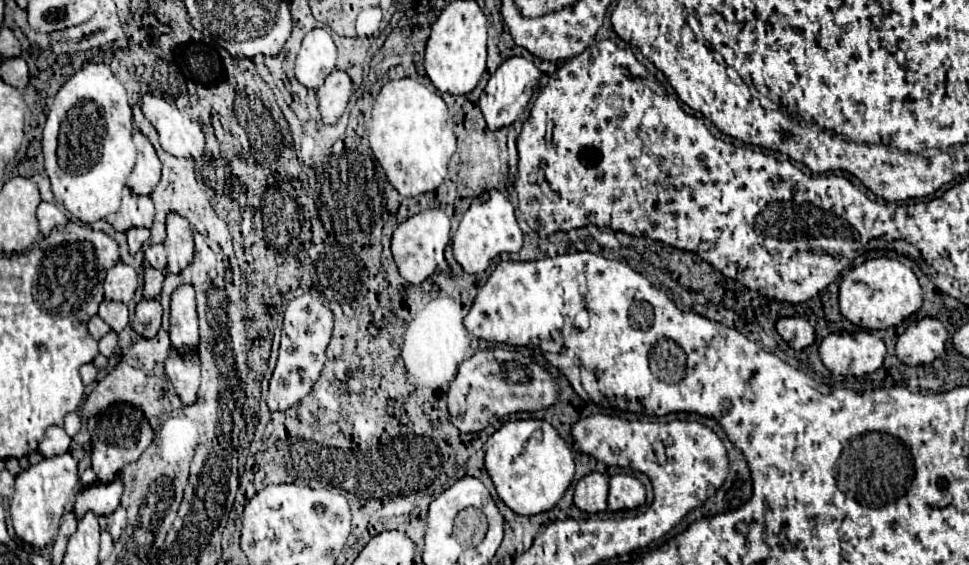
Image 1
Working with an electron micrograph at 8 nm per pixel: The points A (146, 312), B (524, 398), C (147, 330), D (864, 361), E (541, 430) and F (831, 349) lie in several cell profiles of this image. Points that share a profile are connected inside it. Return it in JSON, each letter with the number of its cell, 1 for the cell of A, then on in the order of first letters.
{"A":1,"B":2,"C":1,"D":3,"E":4,"F":3}

